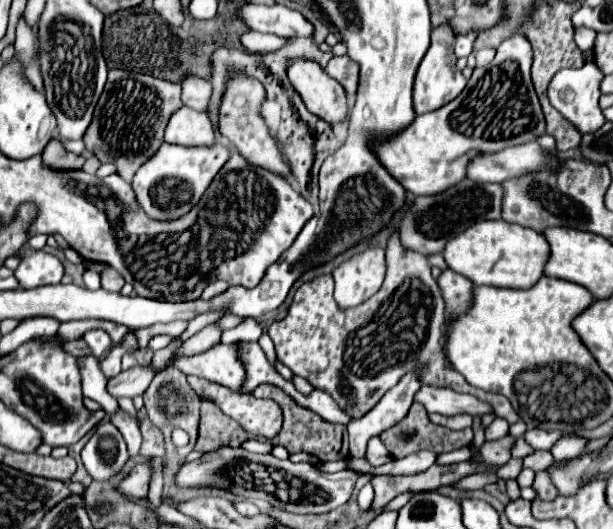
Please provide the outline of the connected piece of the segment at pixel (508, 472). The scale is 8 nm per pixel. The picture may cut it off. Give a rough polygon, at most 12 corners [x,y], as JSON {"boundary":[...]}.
{"boundary":[[514,460],[498,470],[498,476],[516,478],[522,470],[522,460]]}

